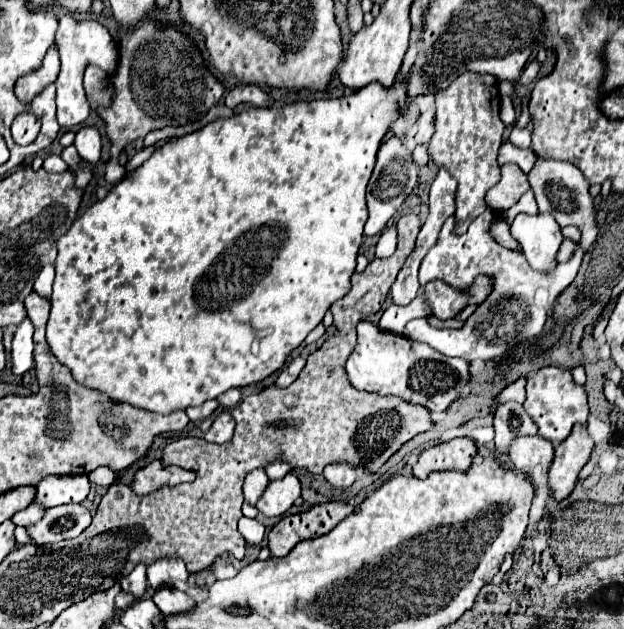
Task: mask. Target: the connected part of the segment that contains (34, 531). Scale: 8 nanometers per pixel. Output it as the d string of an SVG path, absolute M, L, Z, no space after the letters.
M66 504L46 510L42 520L26 526L28 536L36 544L52 544L66 538L76 538L90 526L90 512L82 504Z

